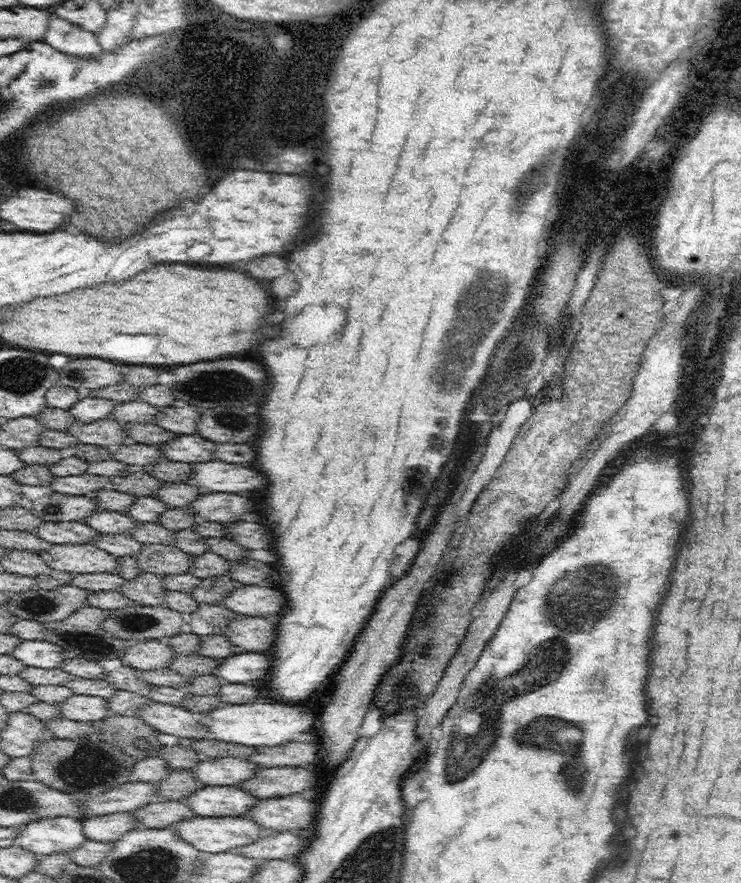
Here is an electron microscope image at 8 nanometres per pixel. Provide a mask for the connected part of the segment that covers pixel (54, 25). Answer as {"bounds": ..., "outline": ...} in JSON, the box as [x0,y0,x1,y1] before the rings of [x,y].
{"bounds":[46,16,105,62],"outline":[[[52,16],[50,28],[46,32],[46,41],[53,50],[67,54],[72,58],[83,58],[98,62],[105,52],[98,42],[97,35],[84,32],[65,20]]]}

